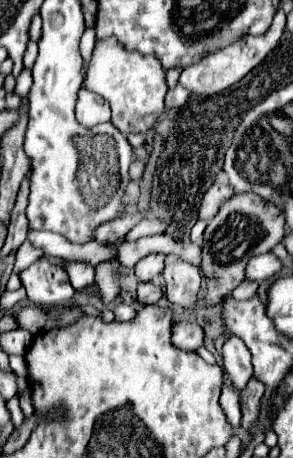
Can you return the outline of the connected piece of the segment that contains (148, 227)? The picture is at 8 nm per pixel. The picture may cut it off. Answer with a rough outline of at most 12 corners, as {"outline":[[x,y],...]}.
{"outline":[[144,219],[128,233],[128,239],[162,233],[164,225],[156,219]]}

